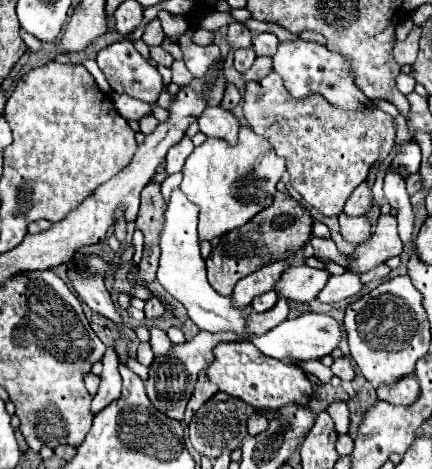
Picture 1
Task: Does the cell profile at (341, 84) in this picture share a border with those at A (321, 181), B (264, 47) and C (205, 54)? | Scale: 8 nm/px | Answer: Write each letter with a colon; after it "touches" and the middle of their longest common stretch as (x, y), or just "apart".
A: touches (316, 93)
B: touches (276, 49)
C: apart

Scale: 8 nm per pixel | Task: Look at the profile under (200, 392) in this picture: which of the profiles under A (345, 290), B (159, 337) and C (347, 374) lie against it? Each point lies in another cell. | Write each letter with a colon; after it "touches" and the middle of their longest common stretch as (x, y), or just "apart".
A: apart
B: apart
C: apart

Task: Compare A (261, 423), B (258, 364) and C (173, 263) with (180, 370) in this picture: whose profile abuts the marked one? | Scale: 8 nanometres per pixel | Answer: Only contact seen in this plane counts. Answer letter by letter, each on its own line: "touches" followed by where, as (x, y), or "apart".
A: apart
B: touches (215, 346)
C: touches (221, 333)

